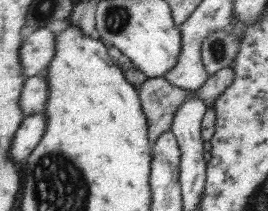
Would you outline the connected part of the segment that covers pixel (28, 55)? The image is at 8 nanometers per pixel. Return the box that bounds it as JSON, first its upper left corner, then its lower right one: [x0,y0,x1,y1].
[21,28,57,78]

